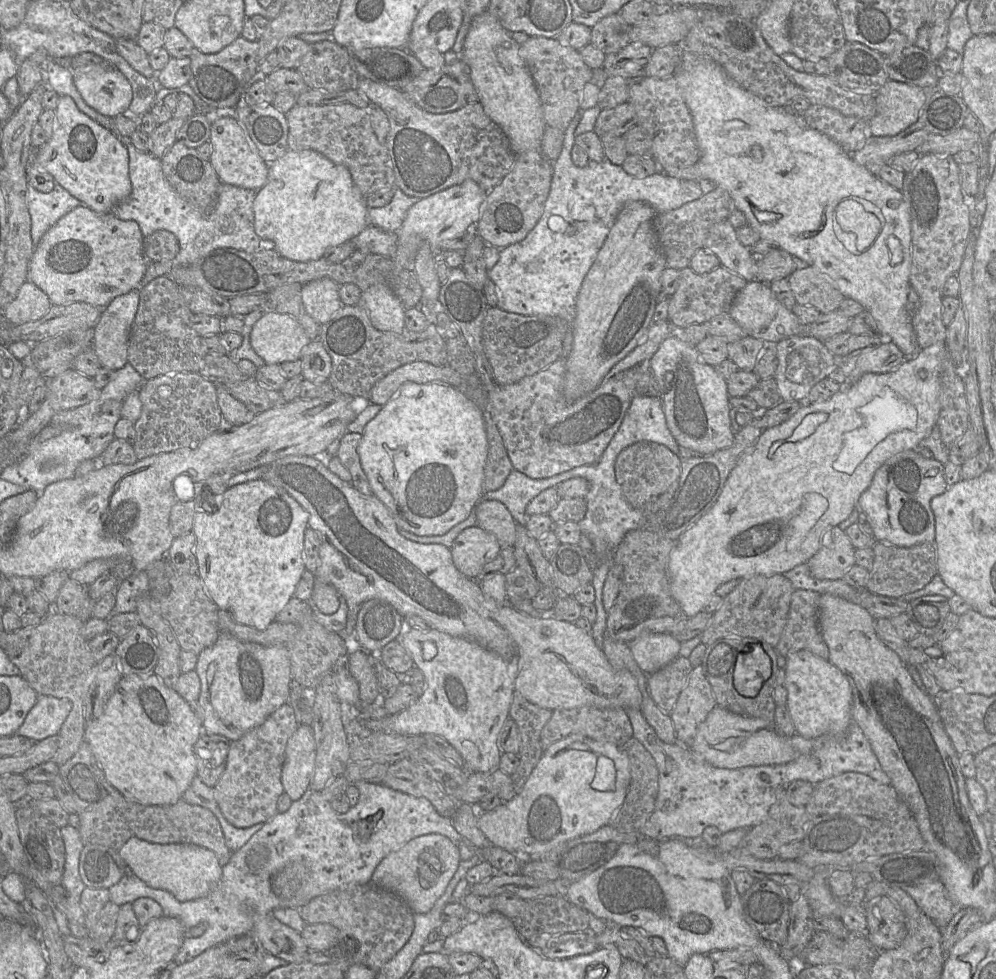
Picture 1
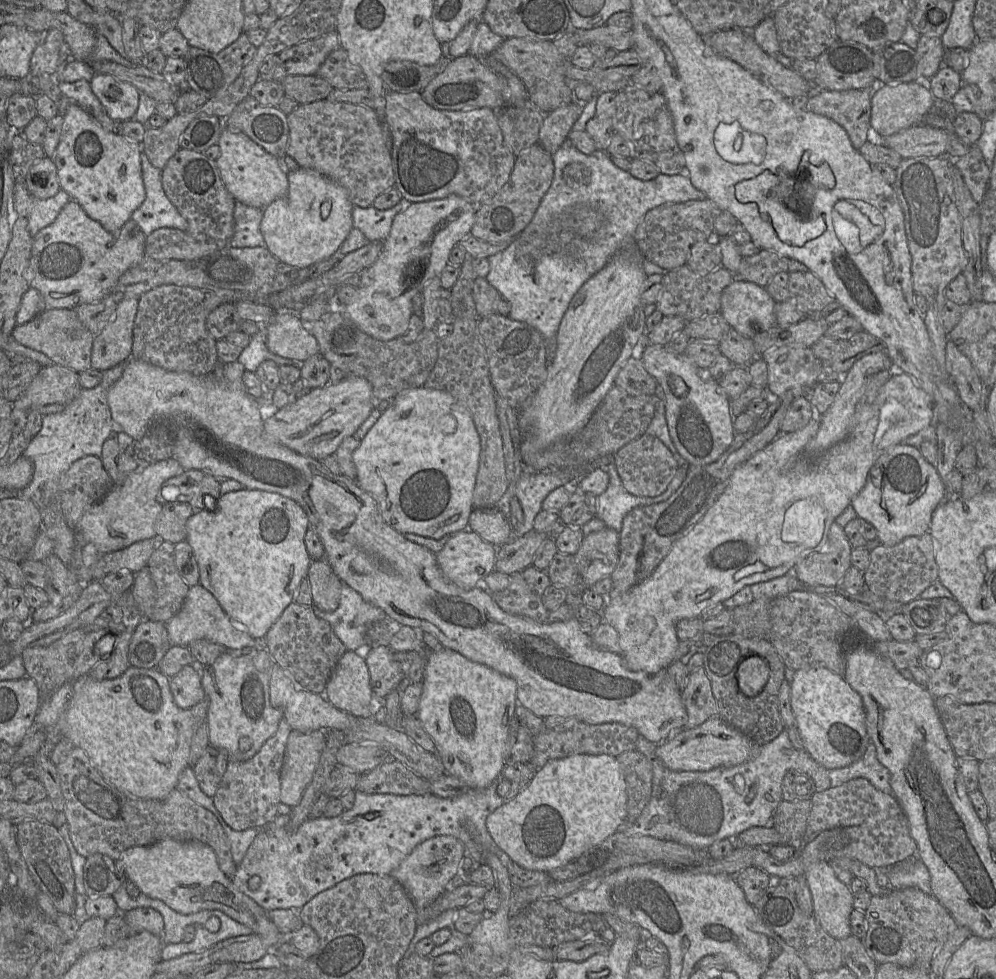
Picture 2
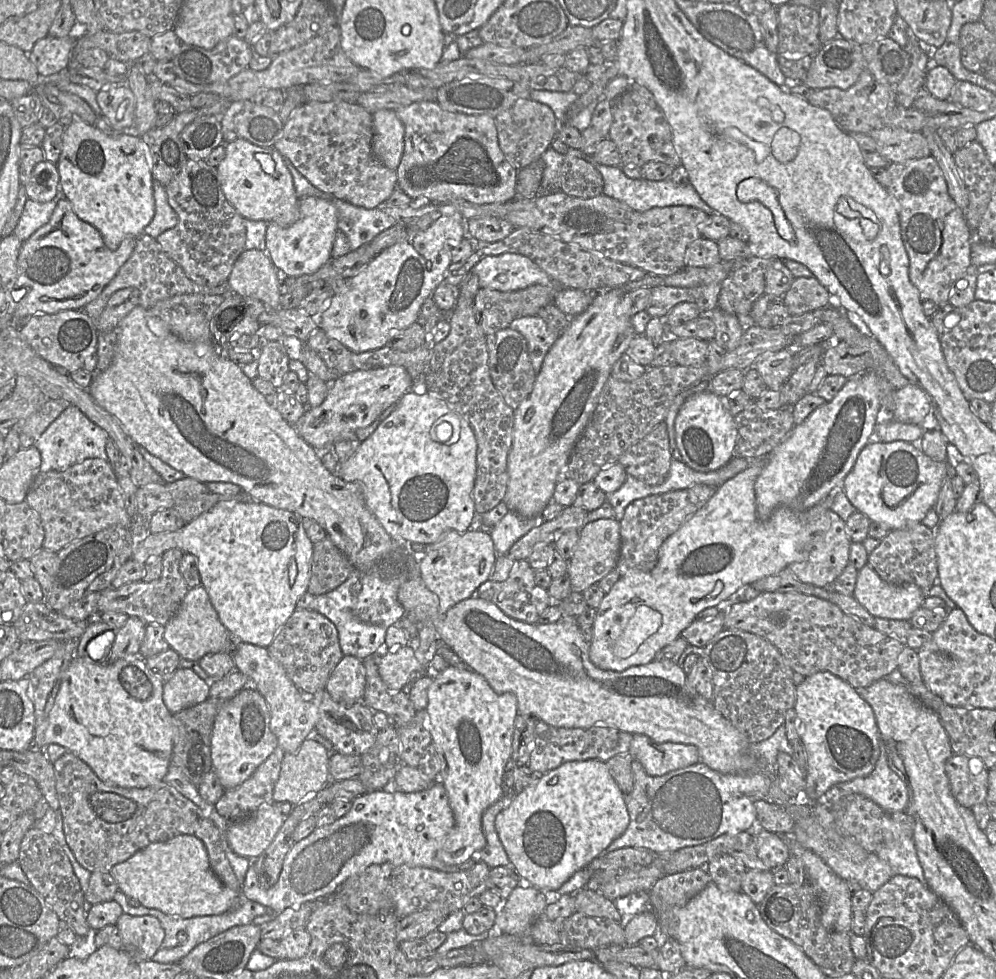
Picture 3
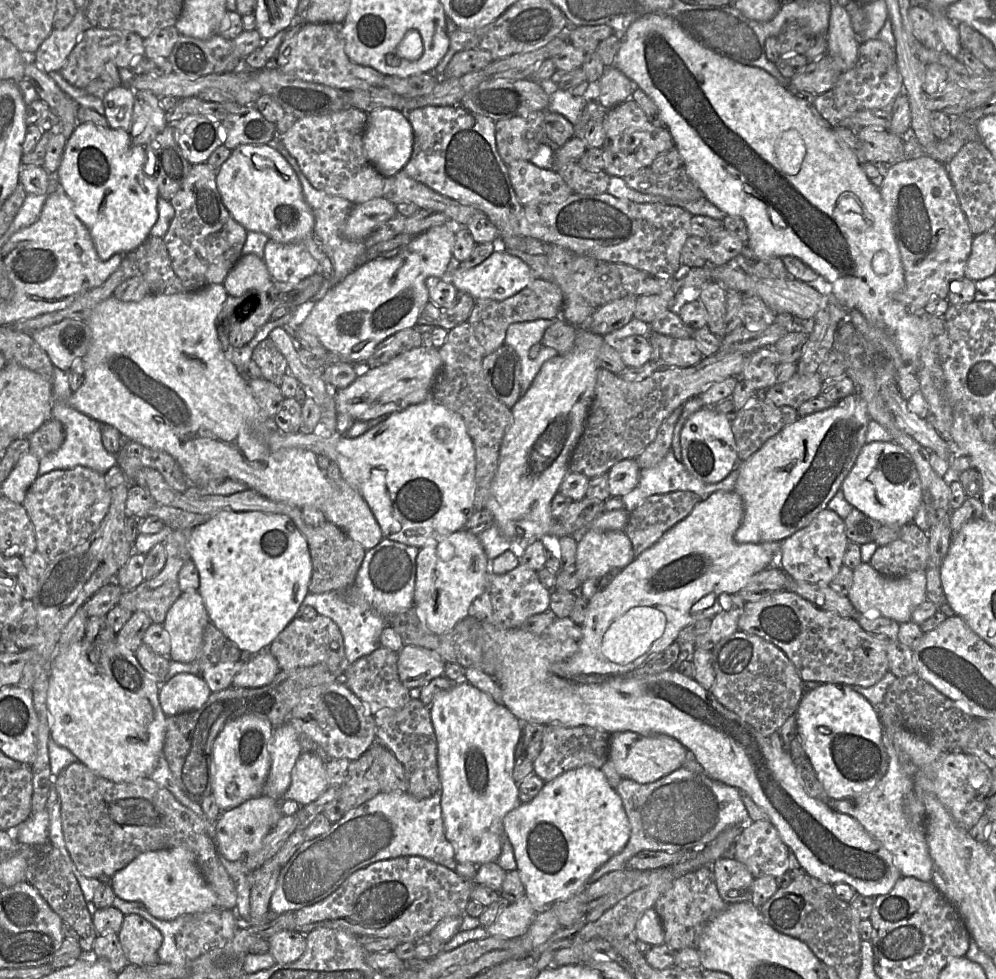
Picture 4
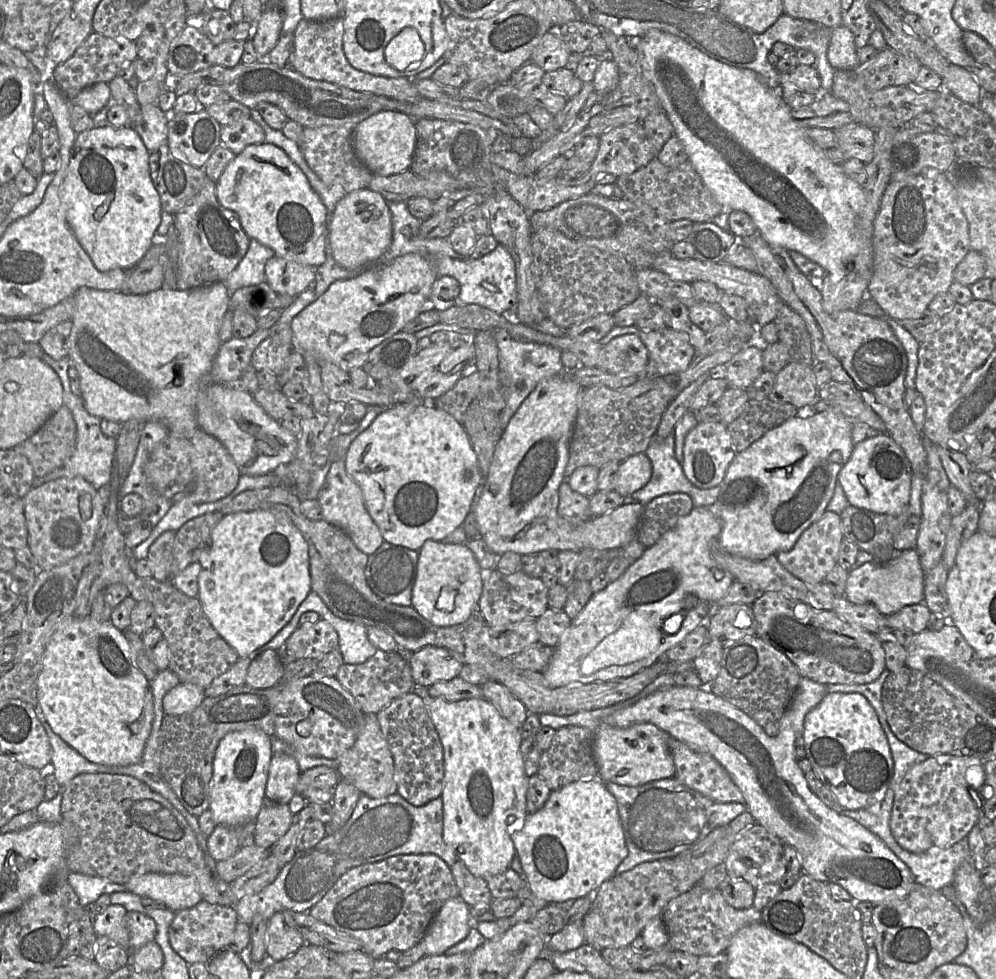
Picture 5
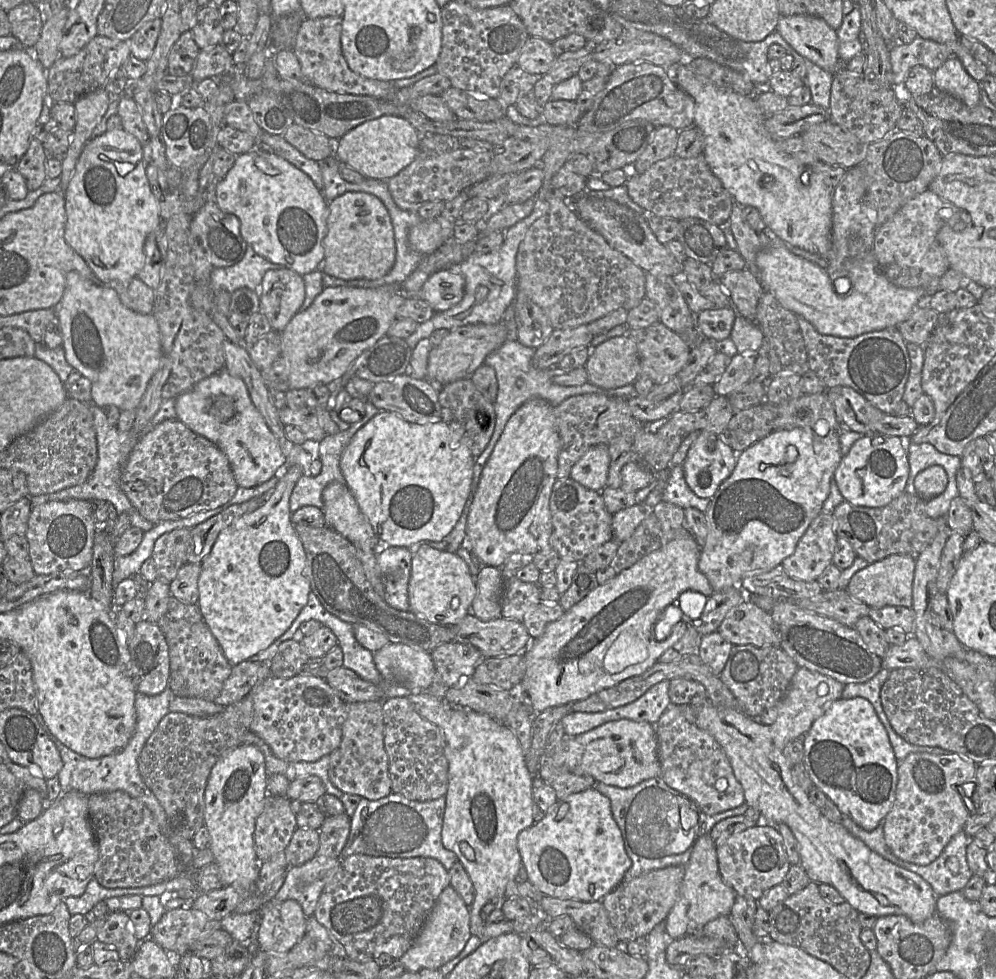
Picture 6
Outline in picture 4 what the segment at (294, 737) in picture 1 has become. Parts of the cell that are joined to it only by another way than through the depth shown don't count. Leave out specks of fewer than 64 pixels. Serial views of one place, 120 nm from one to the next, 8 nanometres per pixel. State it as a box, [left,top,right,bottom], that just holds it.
[282,752,328,807]

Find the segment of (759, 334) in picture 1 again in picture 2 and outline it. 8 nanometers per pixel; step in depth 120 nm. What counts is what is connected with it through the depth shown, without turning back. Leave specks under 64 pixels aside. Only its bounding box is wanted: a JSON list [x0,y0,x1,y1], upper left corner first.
[720,278,776,339]

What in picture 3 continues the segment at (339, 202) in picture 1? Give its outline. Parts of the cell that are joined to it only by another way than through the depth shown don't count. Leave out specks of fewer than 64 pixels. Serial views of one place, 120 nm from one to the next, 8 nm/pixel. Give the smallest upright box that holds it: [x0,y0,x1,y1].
[265,197,338,277]

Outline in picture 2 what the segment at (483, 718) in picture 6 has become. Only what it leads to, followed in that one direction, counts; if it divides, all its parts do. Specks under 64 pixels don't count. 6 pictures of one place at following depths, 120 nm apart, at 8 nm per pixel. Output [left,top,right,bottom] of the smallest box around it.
[390,649,517,910]

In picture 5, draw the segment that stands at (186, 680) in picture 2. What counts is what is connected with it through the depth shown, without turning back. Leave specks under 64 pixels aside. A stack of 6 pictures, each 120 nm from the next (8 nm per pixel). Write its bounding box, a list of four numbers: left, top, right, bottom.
[163,683,206,715]

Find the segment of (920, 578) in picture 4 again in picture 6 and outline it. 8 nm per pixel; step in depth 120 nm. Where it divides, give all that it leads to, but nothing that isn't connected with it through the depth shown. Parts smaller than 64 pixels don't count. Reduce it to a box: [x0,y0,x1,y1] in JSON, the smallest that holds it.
[845,554,916,608]

